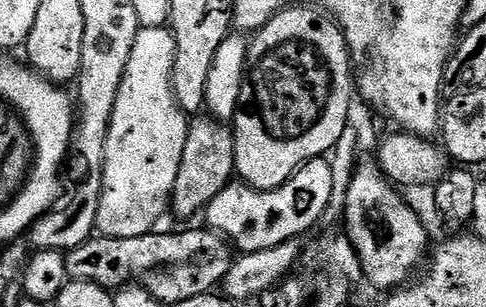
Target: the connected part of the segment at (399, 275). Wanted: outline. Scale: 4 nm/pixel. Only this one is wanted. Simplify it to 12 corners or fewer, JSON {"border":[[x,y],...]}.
{"border":[[361,163],[343,227],[363,279],[413,279],[428,232],[419,214]]}

